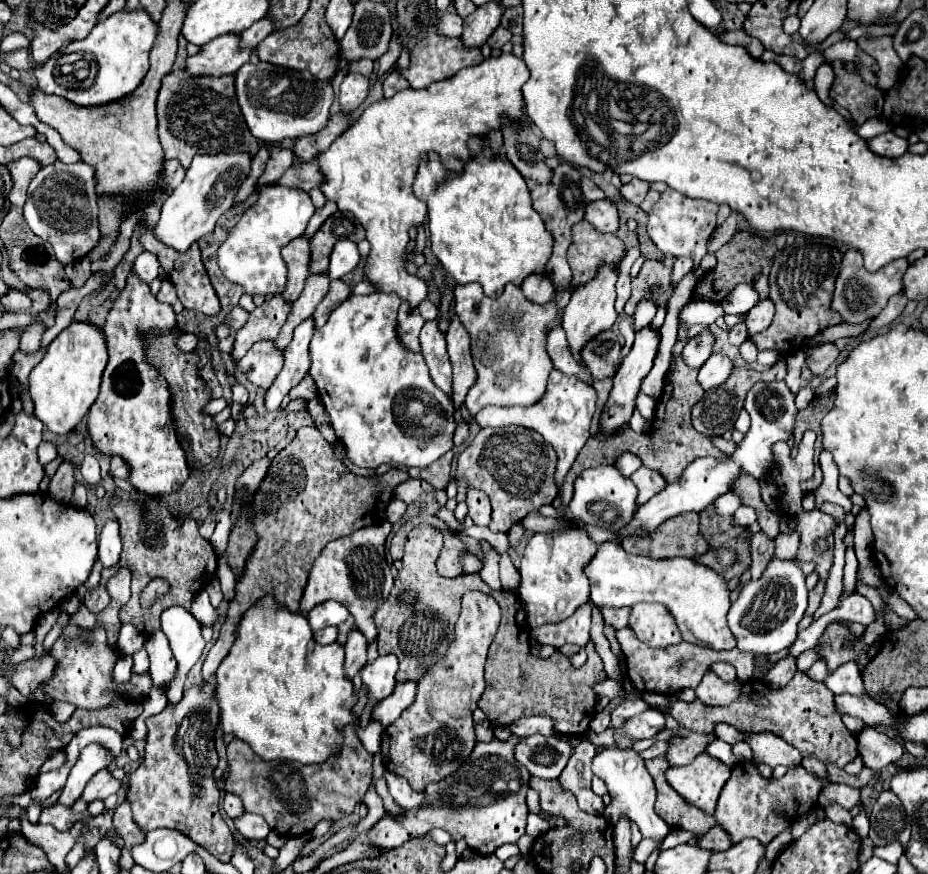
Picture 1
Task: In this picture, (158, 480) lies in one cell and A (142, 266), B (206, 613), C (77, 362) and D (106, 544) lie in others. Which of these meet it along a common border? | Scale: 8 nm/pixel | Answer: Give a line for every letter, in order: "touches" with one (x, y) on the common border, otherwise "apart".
A: touches (138, 279)
B: apart
C: touches (103, 370)
D: apart

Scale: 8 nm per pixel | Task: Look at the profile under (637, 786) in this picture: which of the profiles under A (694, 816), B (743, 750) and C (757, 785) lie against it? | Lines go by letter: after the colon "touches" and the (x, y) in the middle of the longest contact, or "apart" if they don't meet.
A: touches (656, 796)
B: apart
C: apart

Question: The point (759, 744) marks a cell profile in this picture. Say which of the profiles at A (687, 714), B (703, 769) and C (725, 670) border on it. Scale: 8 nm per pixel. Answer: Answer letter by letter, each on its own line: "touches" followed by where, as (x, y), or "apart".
A: touches (780, 736)
B: apart
C: apart

